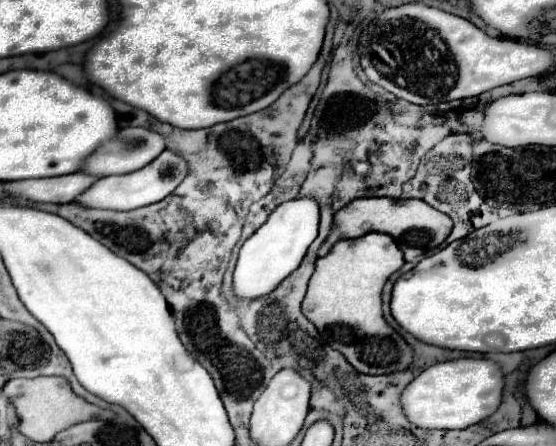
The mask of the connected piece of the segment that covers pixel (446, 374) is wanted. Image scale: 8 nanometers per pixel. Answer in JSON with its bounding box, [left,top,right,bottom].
[401,358,503,430]

